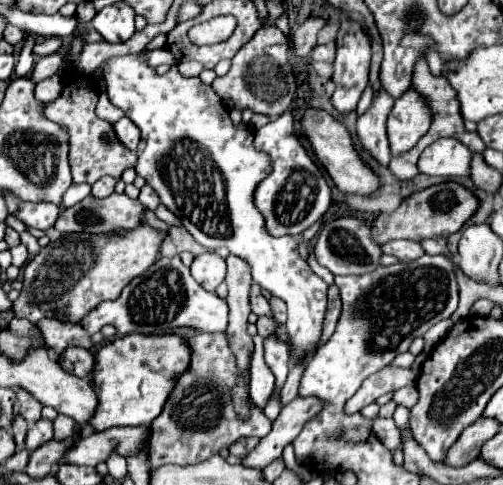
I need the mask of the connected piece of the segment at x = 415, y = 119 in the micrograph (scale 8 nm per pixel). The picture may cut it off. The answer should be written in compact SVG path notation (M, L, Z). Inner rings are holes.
M406 90L392 106L388 116L388 140L392 154L402 154L428 132L432 122L426 100L416 90Z

